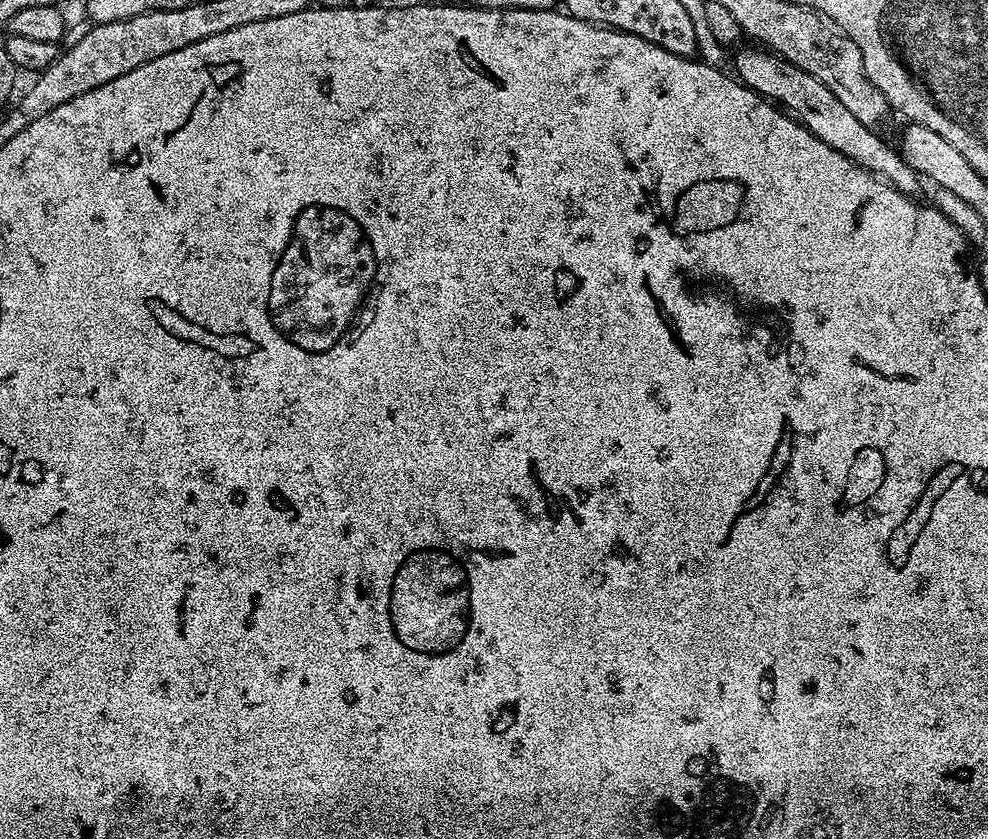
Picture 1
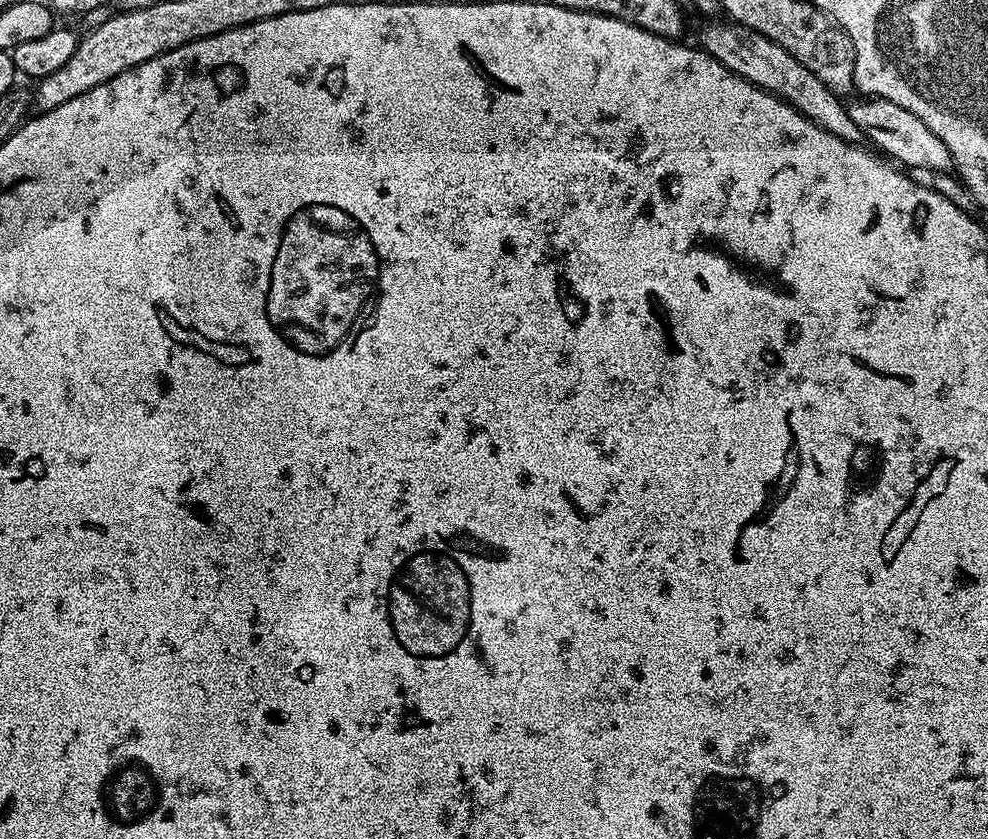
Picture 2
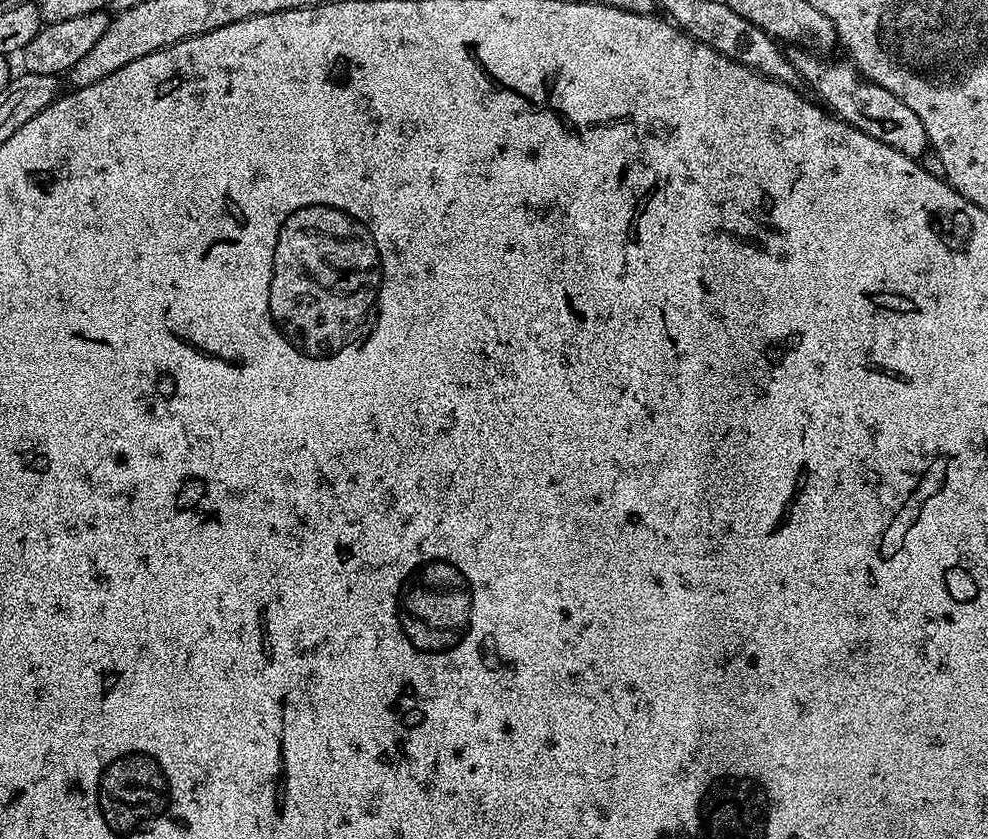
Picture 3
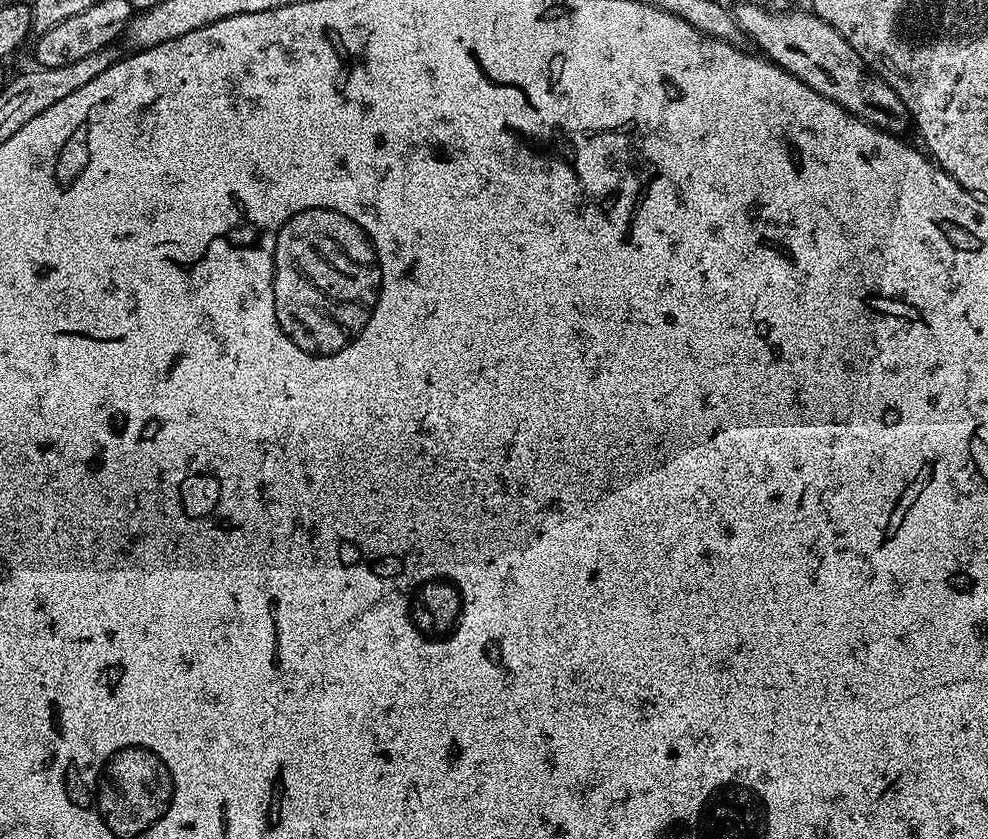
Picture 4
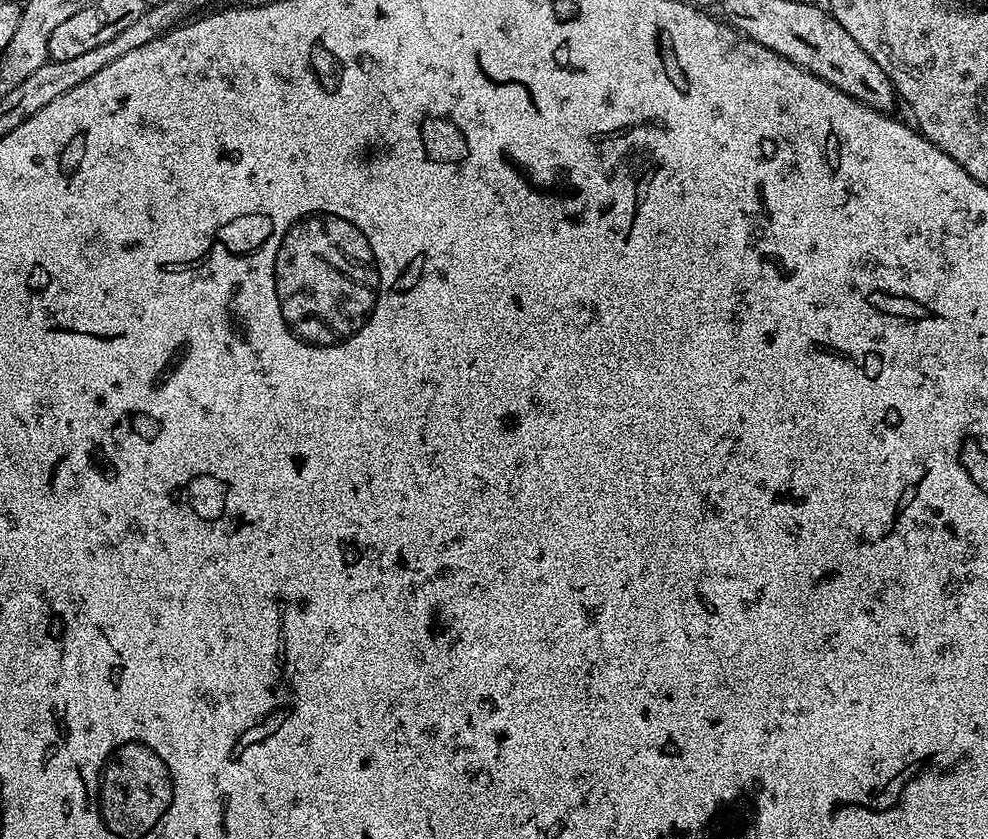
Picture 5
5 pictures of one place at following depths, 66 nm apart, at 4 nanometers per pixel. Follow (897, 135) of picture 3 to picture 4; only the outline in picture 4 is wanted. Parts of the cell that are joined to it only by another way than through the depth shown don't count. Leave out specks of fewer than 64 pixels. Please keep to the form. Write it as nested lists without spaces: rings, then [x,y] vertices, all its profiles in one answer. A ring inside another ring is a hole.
[[[740,4],[734,8],[737,29],[757,44],[759,51],[784,71],[794,74],[818,94],[838,102],[850,114],[874,126],[879,132],[904,134],[910,117],[902,98],[881,76],[869,68],[854,46],[811,10],[805,12],[771,12],[760,4]]]

